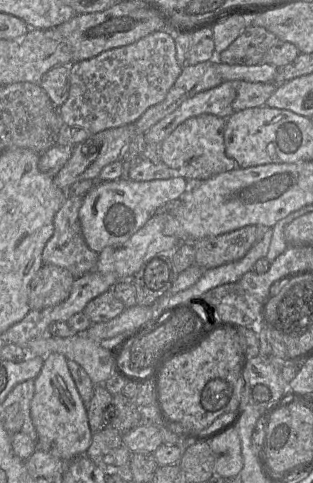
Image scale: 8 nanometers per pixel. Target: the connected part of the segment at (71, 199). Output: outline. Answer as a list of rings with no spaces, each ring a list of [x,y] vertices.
[[[68,196],[54,217],[54,232],[42,253],[43,265],[67,269],[74,278],[95,271],[98,254],[86,244],[79,221],[84,196]]]

